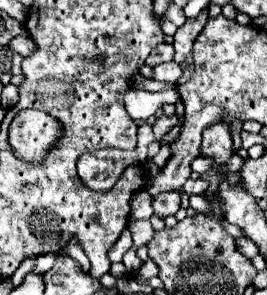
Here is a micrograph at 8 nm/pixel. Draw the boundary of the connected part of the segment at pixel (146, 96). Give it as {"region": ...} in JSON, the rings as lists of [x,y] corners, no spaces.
{"region":[[[130,89],[124,97],[126,101],[126,111],[128,115],[136,120],[146,121],[160,105],[176,105],[180,99],[178,91],[162,91],[162,93],[148,93],[142,89]]]}

